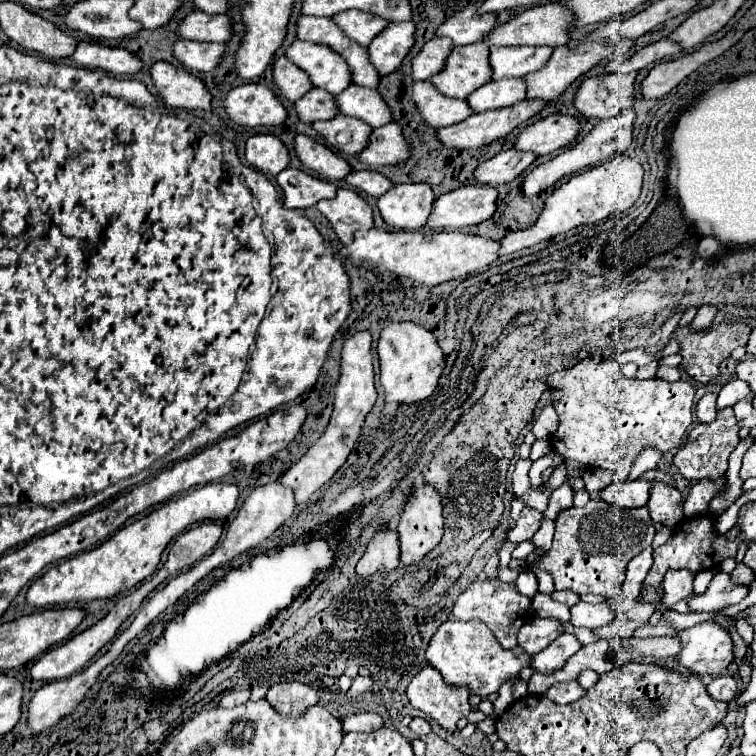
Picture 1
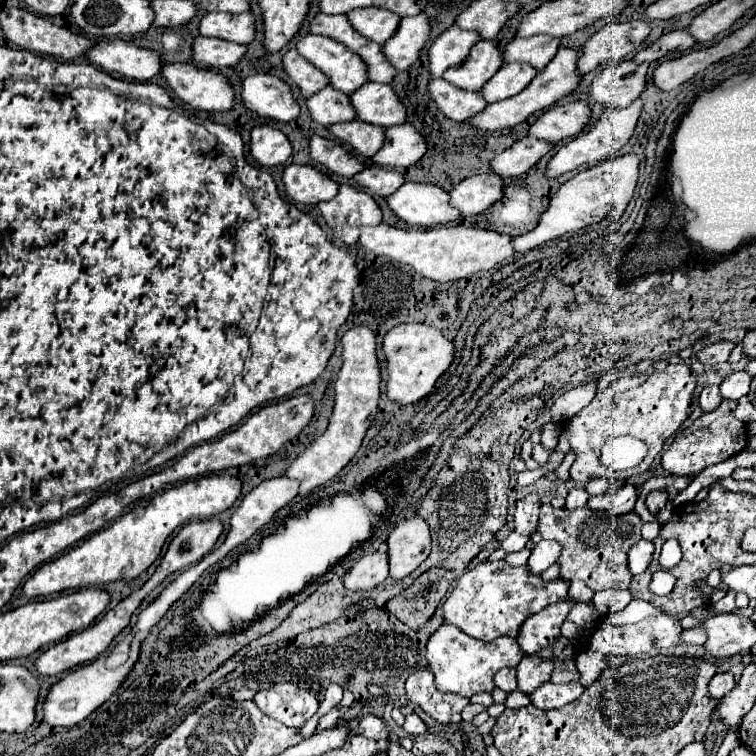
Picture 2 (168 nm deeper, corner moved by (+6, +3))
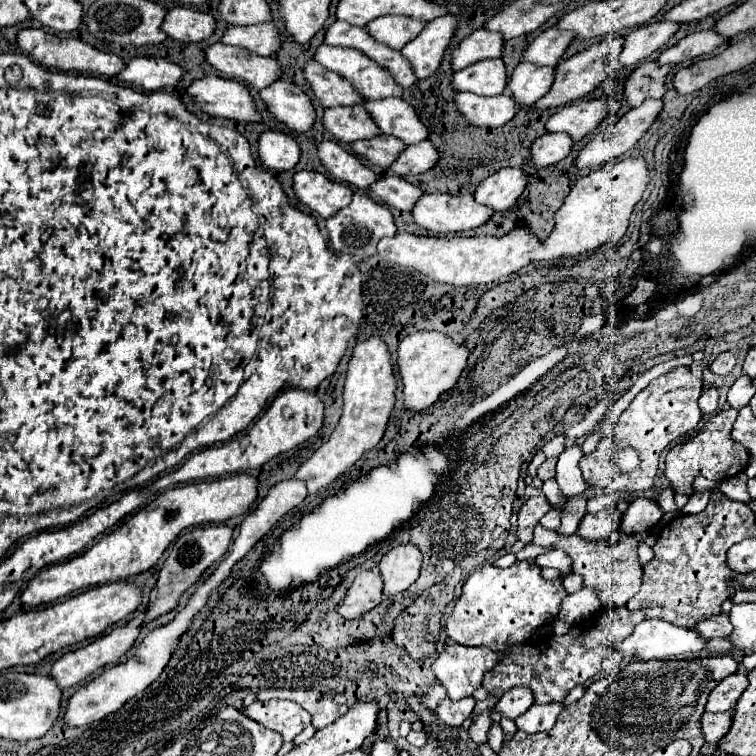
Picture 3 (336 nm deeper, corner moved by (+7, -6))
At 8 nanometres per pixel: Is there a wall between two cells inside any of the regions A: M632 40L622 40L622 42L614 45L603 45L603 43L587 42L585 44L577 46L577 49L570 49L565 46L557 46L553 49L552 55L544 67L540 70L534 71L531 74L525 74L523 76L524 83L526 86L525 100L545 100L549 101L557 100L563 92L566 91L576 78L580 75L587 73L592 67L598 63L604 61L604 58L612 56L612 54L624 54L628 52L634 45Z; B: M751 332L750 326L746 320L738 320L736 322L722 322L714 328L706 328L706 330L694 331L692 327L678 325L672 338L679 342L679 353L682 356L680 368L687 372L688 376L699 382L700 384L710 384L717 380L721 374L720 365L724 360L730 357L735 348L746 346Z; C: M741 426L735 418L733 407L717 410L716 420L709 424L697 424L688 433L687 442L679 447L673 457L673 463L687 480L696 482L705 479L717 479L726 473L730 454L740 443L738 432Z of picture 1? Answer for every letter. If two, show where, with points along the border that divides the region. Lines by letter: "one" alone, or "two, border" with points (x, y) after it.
A: one
B: one
C: one

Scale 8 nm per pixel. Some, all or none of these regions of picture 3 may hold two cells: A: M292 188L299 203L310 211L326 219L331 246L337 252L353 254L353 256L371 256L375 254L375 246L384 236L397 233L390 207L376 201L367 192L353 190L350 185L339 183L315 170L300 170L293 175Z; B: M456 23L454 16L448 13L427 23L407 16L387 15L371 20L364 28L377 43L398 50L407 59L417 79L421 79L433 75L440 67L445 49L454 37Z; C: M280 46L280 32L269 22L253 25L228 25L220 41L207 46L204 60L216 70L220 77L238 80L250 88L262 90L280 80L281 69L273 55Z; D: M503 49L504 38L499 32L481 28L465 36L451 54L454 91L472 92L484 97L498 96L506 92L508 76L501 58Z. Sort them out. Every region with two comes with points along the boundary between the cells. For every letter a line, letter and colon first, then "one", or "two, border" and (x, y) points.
A: two, border (354, 190), (351, 199), (346, 205), (325, 218)
B: two, border (426, 23), (415, 37), (398, 50)
C: two, border (219, 41), (243, 47), (259, 56), (271, 57)
D: two, border (500, 57), (480, 59), (454, 72)

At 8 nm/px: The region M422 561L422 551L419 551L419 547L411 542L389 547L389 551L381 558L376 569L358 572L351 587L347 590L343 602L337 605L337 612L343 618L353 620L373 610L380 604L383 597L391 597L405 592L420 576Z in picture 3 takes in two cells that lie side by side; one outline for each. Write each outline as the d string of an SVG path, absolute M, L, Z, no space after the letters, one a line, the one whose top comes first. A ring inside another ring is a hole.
M411 542L389 547L377 567L383 579L384 597L408 590L420 576L422 561L422 551Z
M378 568L358 572L337 612L348 620L361 617L375 608L384 597L383 579Z

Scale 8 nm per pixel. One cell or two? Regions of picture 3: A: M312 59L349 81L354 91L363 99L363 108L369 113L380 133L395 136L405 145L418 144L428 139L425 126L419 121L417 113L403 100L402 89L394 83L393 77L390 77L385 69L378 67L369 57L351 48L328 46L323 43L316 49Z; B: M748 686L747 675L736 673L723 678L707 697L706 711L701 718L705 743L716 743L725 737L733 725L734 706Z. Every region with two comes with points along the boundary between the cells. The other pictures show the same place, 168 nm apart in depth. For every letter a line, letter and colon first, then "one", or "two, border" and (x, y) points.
A: two, border (401, 97), (388, 96), (364, 101)
B: two, border (733, 708), (729, 707), (722, 711), (706, 711)

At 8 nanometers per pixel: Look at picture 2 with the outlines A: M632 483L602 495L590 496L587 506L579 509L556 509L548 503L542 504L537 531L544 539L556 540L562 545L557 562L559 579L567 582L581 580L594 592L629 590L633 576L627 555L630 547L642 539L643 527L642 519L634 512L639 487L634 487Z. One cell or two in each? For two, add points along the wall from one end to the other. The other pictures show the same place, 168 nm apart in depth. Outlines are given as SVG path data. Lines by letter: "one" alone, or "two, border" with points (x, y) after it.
A: two, border (587, 507), (595, 510), (606, 510), (613, 515), (633, 511)

